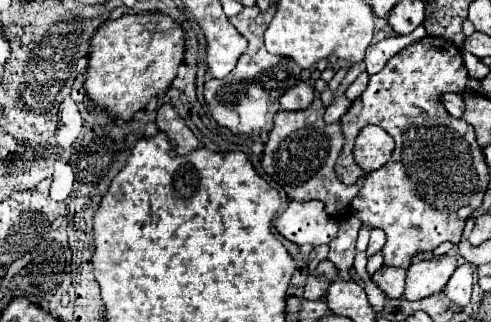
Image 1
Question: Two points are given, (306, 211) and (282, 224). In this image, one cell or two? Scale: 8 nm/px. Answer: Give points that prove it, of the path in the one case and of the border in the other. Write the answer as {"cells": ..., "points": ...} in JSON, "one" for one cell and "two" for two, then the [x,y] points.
{"cells":"one","points":[[294,220]]}

